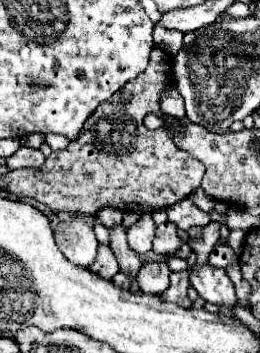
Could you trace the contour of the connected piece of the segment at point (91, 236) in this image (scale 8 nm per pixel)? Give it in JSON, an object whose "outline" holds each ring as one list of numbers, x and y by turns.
{"outline":[[83,218,59,222,55,228,55,242,65,258,81,268,89,268,97,258,97,238,93,228]]}

